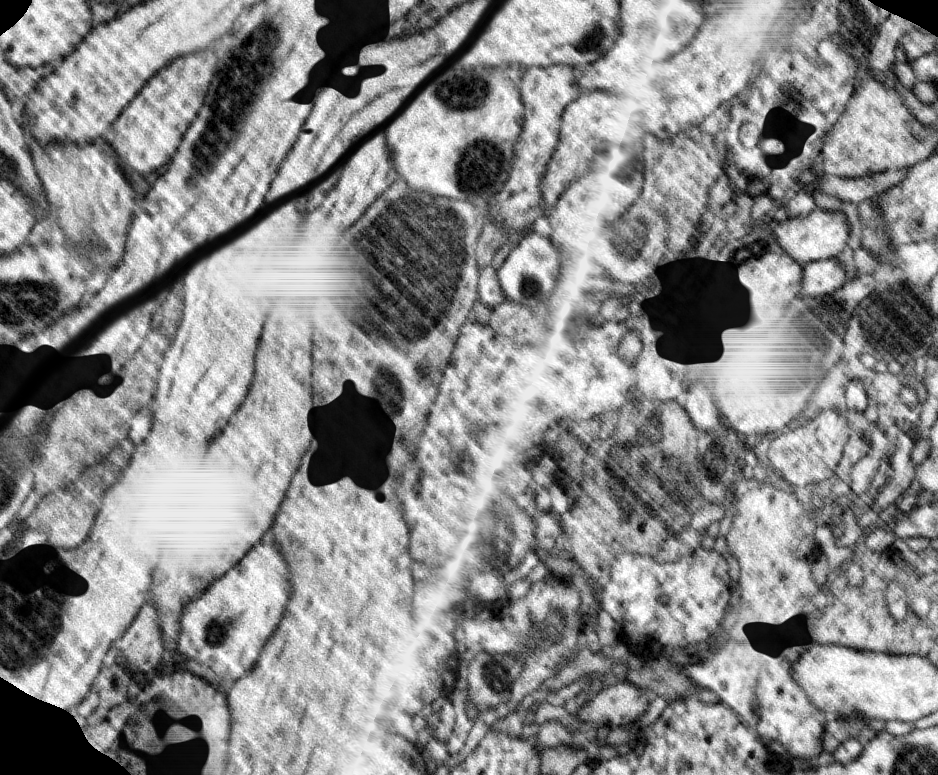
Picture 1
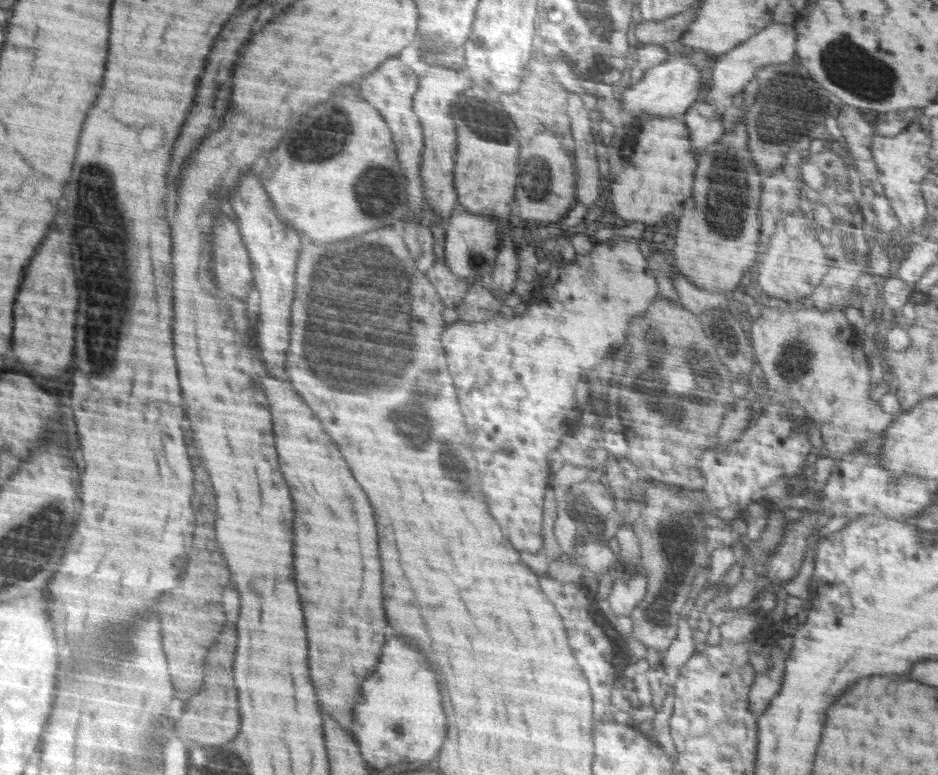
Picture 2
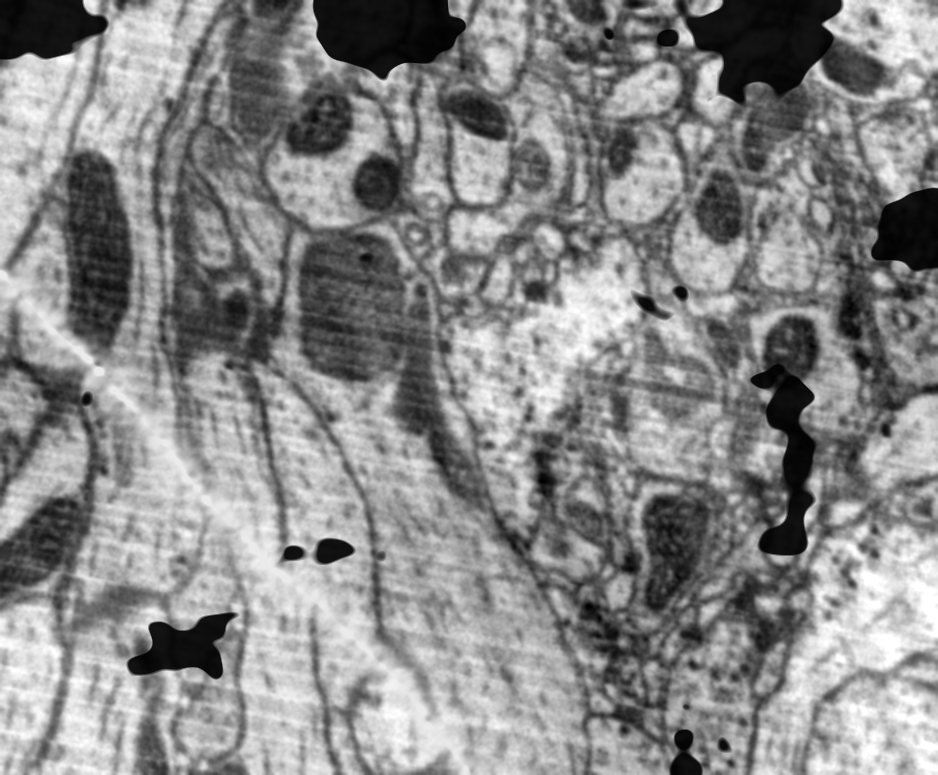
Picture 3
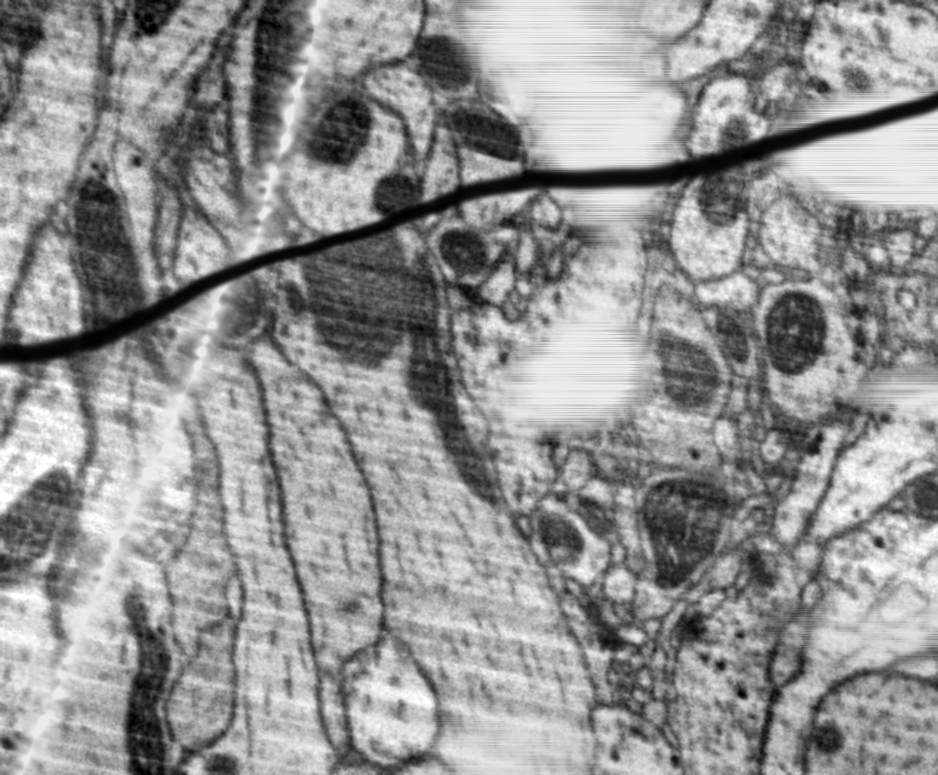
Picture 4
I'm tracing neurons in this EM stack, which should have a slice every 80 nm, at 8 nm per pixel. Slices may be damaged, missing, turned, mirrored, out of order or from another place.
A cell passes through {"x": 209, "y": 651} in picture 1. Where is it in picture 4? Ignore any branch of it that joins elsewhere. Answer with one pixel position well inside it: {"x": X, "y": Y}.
{"x": 393, "y": 714}

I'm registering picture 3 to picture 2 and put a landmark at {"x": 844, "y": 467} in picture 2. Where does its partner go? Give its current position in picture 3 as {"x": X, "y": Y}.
{"x": 839, "y": 461}

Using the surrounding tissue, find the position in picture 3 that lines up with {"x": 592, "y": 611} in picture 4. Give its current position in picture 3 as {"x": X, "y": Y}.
{"x": 586, "y": 619}

